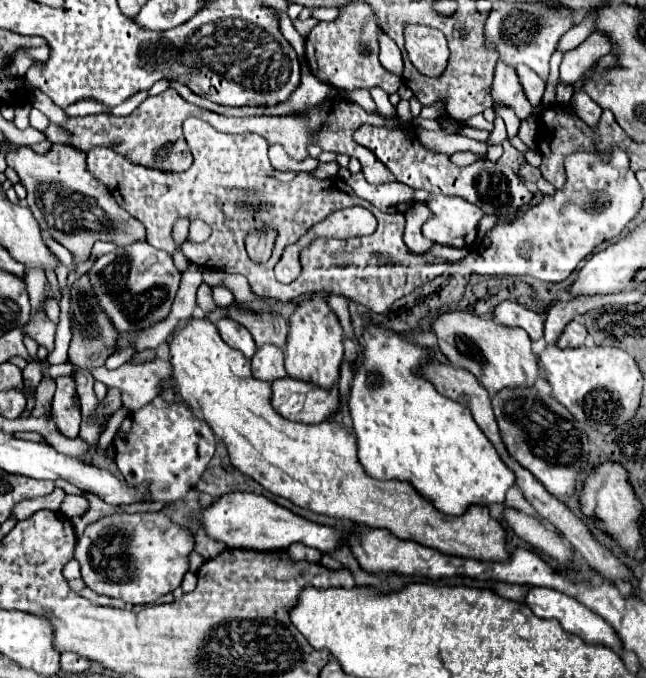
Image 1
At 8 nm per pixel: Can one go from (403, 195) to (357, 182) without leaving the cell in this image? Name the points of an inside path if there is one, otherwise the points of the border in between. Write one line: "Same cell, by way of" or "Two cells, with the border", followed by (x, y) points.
Same cell, by way of (383, 195)

